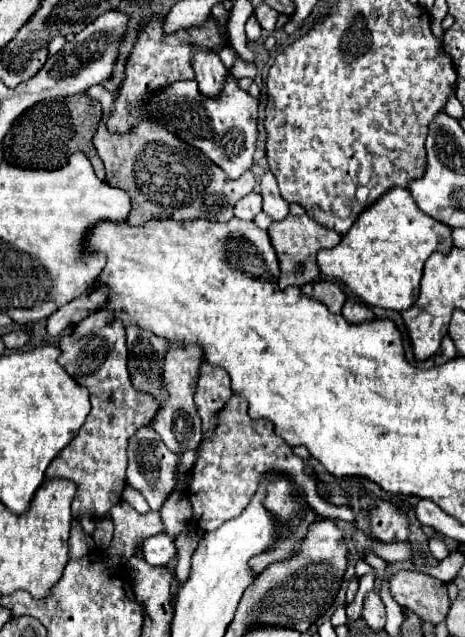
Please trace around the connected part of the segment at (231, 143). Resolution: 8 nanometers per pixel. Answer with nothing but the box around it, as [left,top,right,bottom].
[135,76,259,178]

